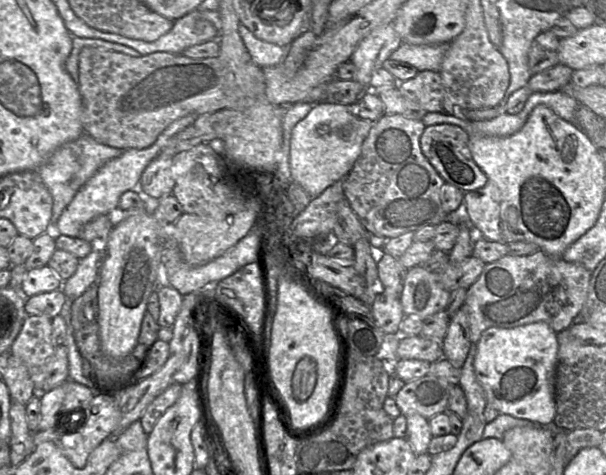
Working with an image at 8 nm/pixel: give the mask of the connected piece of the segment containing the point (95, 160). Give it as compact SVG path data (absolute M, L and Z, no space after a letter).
M84 132L78 139L55 150L37 170L53 199L50 228L54 227L63 210L72 201L78 190L109 160L119 157L127 149L113 148L98 143Z

